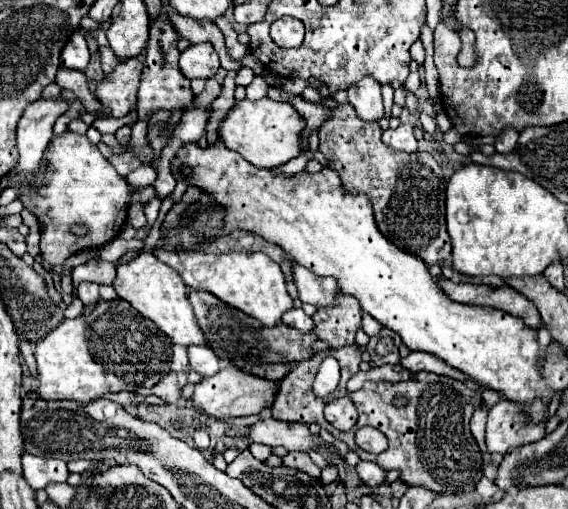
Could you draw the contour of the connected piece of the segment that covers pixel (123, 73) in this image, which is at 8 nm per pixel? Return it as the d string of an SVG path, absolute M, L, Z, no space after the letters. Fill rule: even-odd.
M129 58L123 64L119 62L115 72L97 86L97 98L111 108L113 118L127 116L137 104L141 70L143 62L139 58Z

